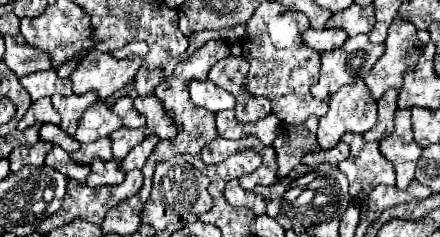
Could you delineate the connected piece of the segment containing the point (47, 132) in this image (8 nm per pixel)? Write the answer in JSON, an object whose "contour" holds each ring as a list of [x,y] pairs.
{"contour":[[[44,124],[40,128],[40,138],[52,144],[58,144],[60,148],[64,148],[66,152],[76,152],[76,148],[80,148],[80,142],[76,142],[72,136],[68,136],[60,126],[56,124]]]}

